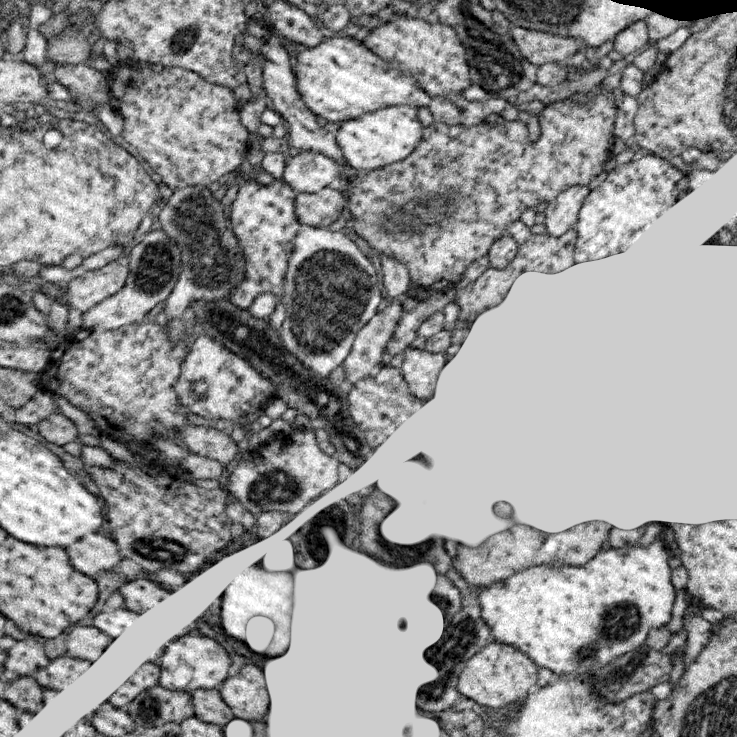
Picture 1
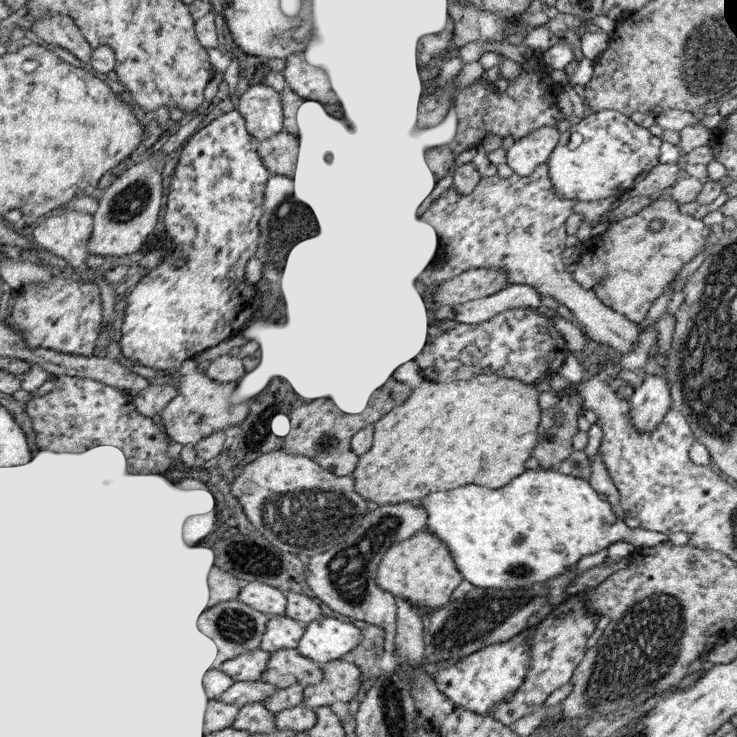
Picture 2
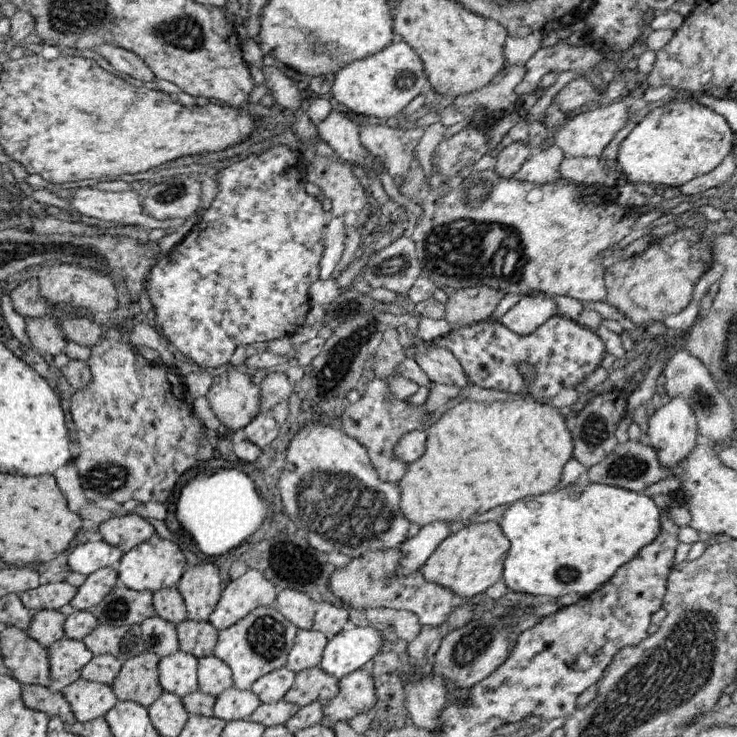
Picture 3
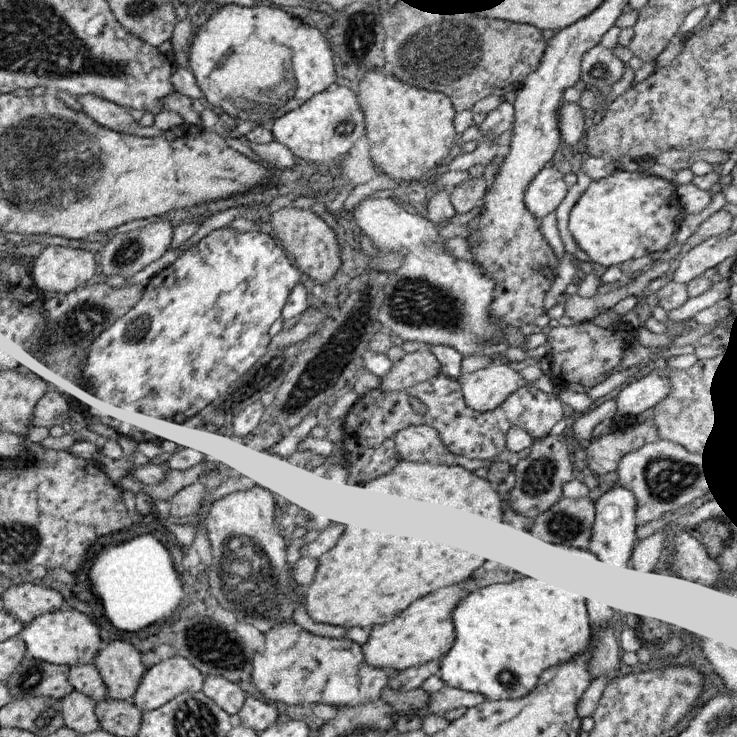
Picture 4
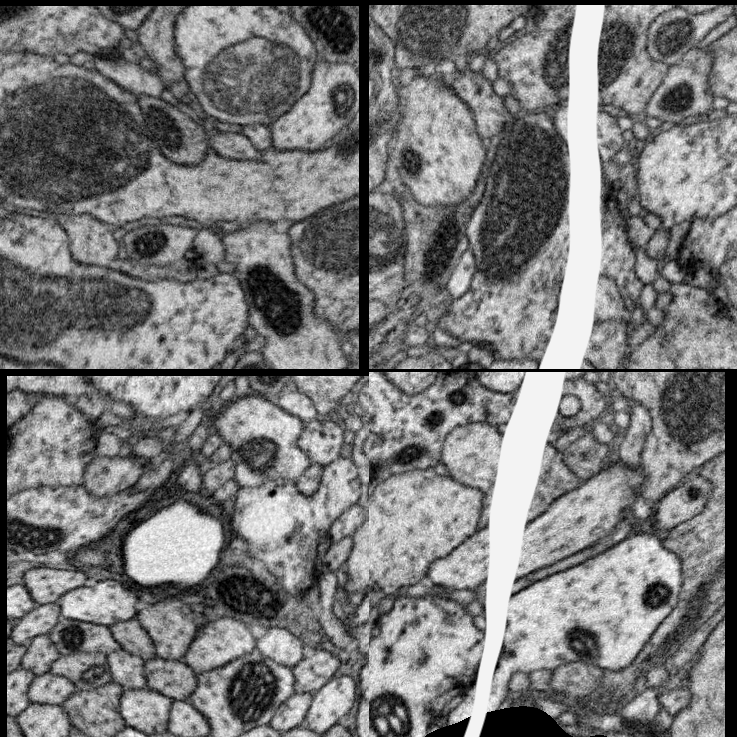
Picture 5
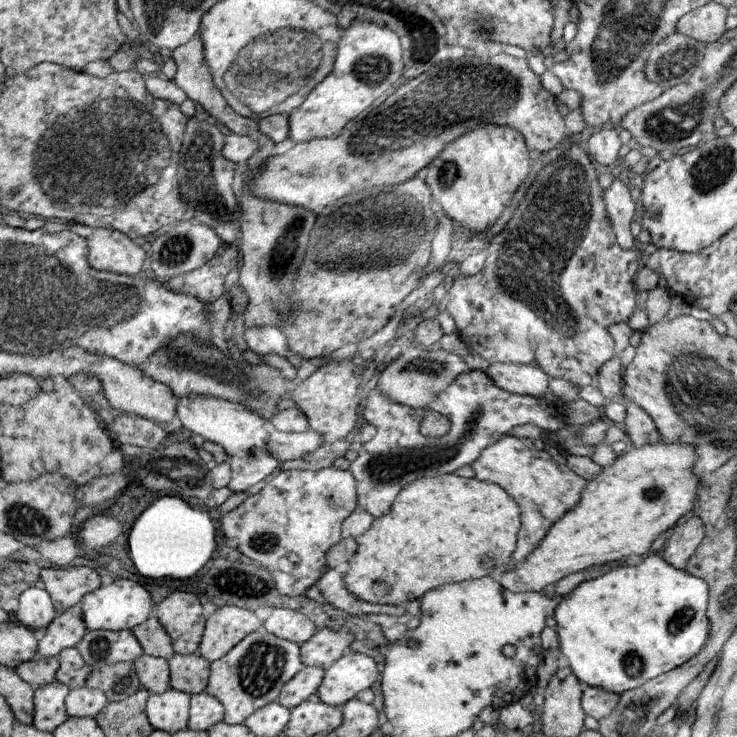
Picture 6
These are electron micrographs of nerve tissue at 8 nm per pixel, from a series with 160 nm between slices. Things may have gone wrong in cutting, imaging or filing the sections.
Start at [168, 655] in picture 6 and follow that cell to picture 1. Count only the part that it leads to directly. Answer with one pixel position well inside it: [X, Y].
[210, 706]

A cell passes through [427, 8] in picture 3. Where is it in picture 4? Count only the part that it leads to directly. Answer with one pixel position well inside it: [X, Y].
[408, 129]

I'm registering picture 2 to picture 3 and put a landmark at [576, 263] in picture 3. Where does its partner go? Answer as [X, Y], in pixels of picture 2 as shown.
[535, 264]

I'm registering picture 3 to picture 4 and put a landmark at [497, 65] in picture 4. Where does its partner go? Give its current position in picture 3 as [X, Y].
[554, 1]

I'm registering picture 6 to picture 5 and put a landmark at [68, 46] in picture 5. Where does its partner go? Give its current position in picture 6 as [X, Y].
[119, 64]

